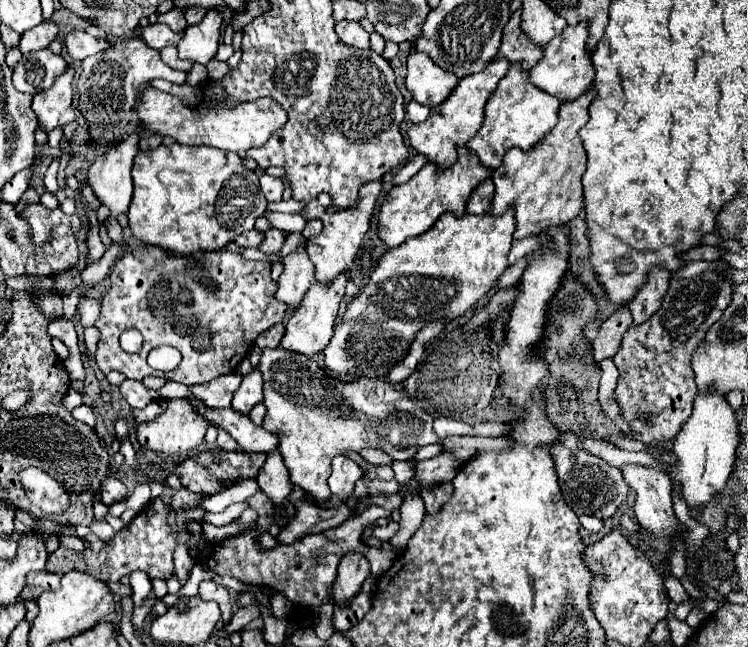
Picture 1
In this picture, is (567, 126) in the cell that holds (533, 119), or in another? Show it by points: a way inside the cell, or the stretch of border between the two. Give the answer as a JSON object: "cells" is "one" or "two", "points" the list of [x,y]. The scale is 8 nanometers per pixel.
{"cells":"two","points":[[495,169],[500,169],[508,150],[515,147],[527,150],[533,148],[540,140],[543,140],[544,136],[558,123],[561,103]]}

